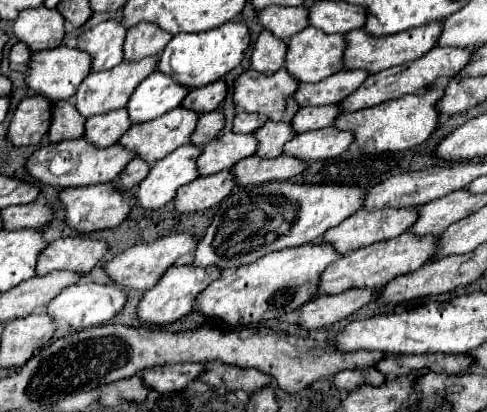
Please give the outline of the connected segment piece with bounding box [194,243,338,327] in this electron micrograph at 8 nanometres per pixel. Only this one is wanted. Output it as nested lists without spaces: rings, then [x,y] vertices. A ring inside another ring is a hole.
[[[308,243],[302,247],[290,247],[276,253],[264,255],[260,261],[252,265],[244,265],[240,269],[224,273],[220,279],[212,281],[194,303],[194,311],[204,317],[222,319],[222,323],[230,327],[238,325],[254,325],[258,321],[268,319],[294,319],[296,309],[316,295],[316,277],[324,271],[326,265],[336,261],[336,253],[328,249],[328,245]]]

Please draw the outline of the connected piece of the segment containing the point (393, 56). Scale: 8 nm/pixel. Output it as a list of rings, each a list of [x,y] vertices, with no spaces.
[[[426,25],[424,29],[410,29],[408,33],[396,33],[396,37],[368,37],[362,29],[348,31],[346,37],[346,49],[342,55],[342,67],[344,69],[364,69],[368,73],[378,73],[382,69],[414,61],[428,53],[436,45],[436,37],[440,35],[440,25]]]

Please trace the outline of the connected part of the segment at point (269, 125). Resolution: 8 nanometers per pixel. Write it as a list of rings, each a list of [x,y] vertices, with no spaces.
[[[266,121],[260,129],[256,129],[254,137],[258,141],[254,155],[262,157],[262,159],[270,159],[270,157],[278,157],[282,153],[284,143],[294,137],[294,131],[288,123]]]

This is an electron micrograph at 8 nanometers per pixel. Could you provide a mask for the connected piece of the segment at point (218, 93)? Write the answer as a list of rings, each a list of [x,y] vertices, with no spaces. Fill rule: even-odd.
[[[214,81],[212,85],[206,85],[204,89],[190,89],[190,93],[180,103],[180,107],[202,115],[202,113],[216,111],[220,103],[224,101],[224,97],[226,97],[226,83]]]

